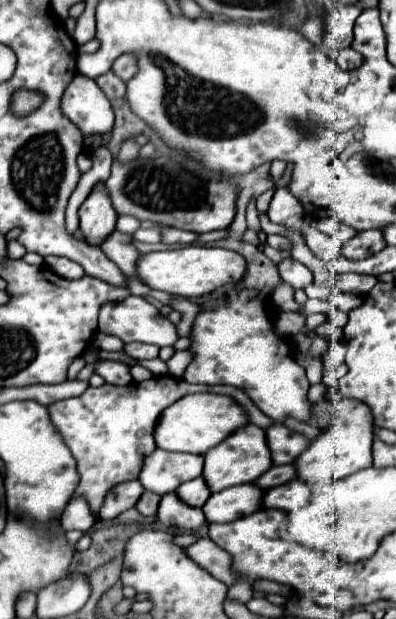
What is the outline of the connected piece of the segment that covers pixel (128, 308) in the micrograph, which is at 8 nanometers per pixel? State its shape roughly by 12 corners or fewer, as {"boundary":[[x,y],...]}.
{"boundary":[[144,297],[100,309],[100,331],[158,347],[176,327]]}

